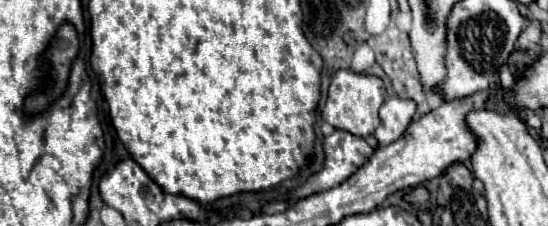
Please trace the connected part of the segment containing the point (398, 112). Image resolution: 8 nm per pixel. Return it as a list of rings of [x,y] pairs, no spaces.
[[[398,96],[384,100],[384,104],[380,108],[382,122],[374,132],[380,146],[388,146],[388,144],[396,142],[404,134],[414,112],[416,112],[416,102],[412,102],[412,100],[402,100]]]

